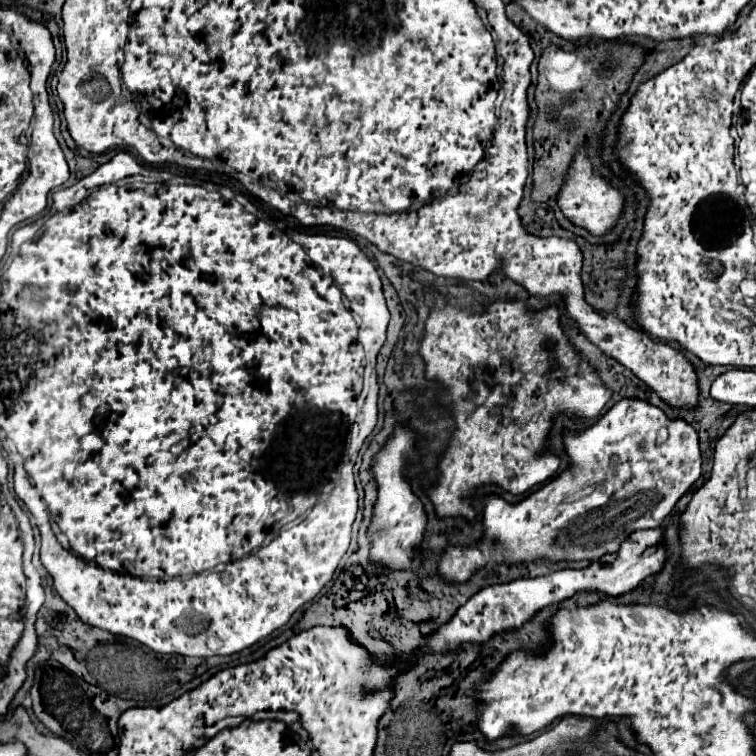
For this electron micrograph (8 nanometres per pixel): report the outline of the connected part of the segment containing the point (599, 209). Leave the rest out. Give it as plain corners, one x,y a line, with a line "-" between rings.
578,148
576,160
566,176
562,190
558,192
558,206
564,212
564,216
574,224
590,230
592,234
606,234
622,212
622,196
606,180
602,180
602,176
592,172
584,148

